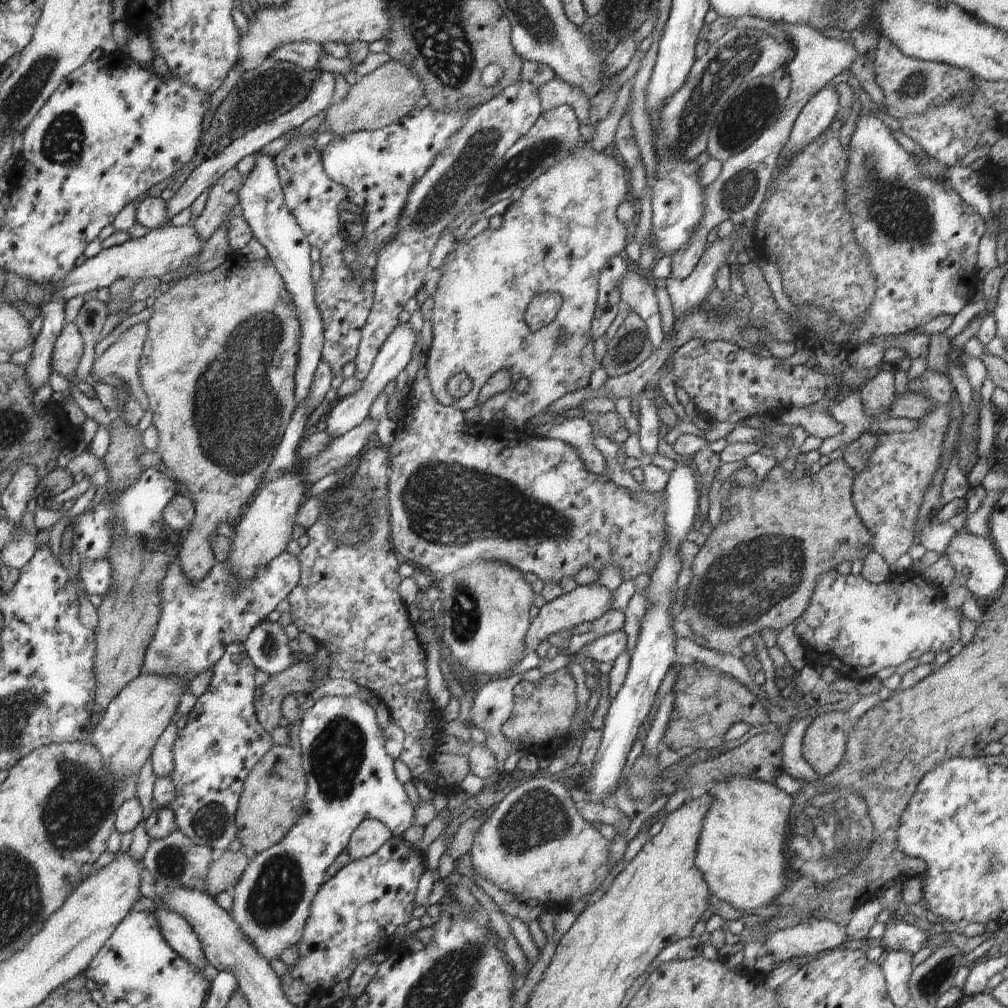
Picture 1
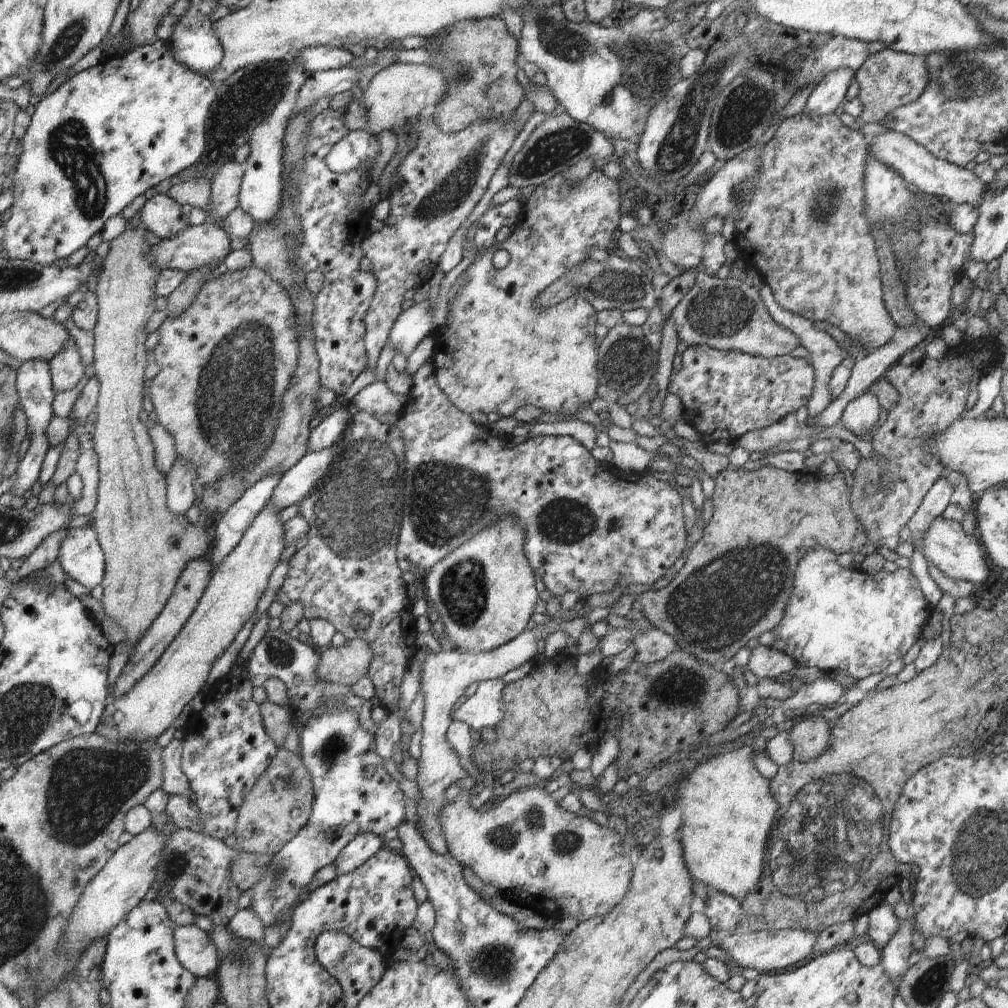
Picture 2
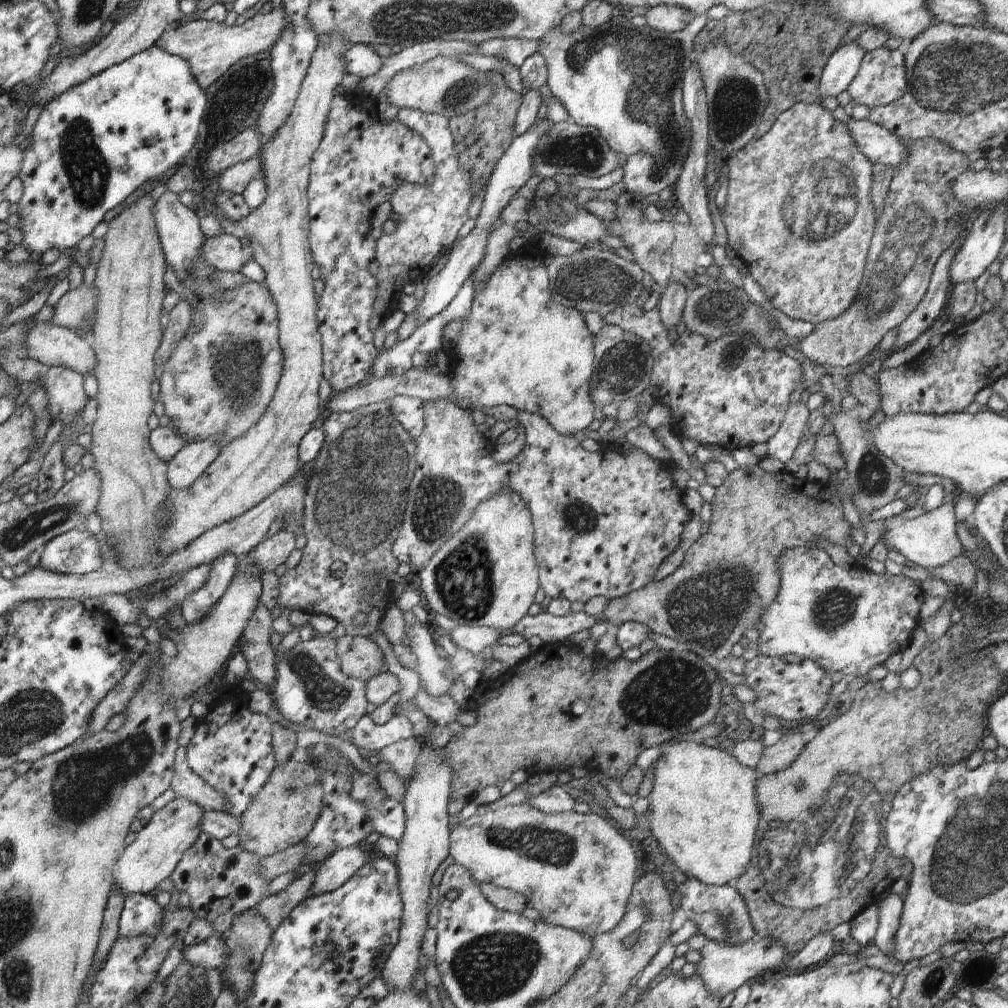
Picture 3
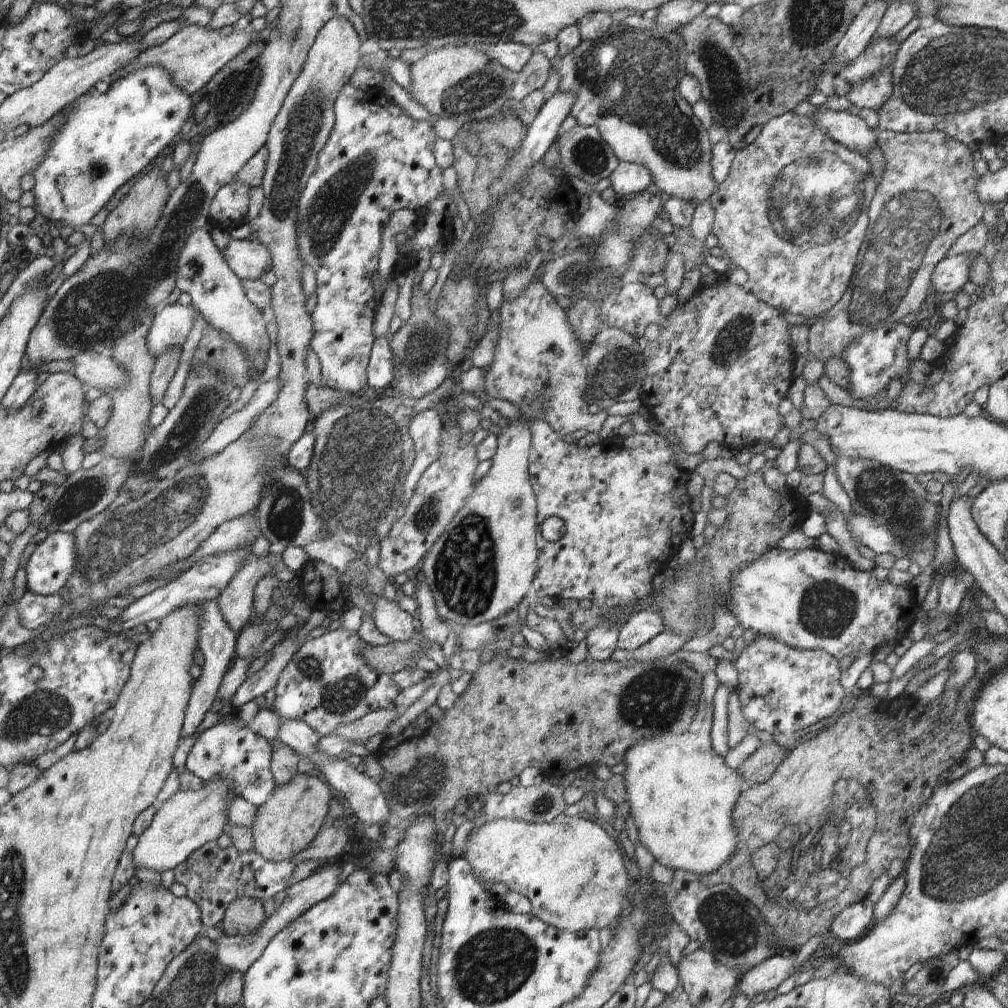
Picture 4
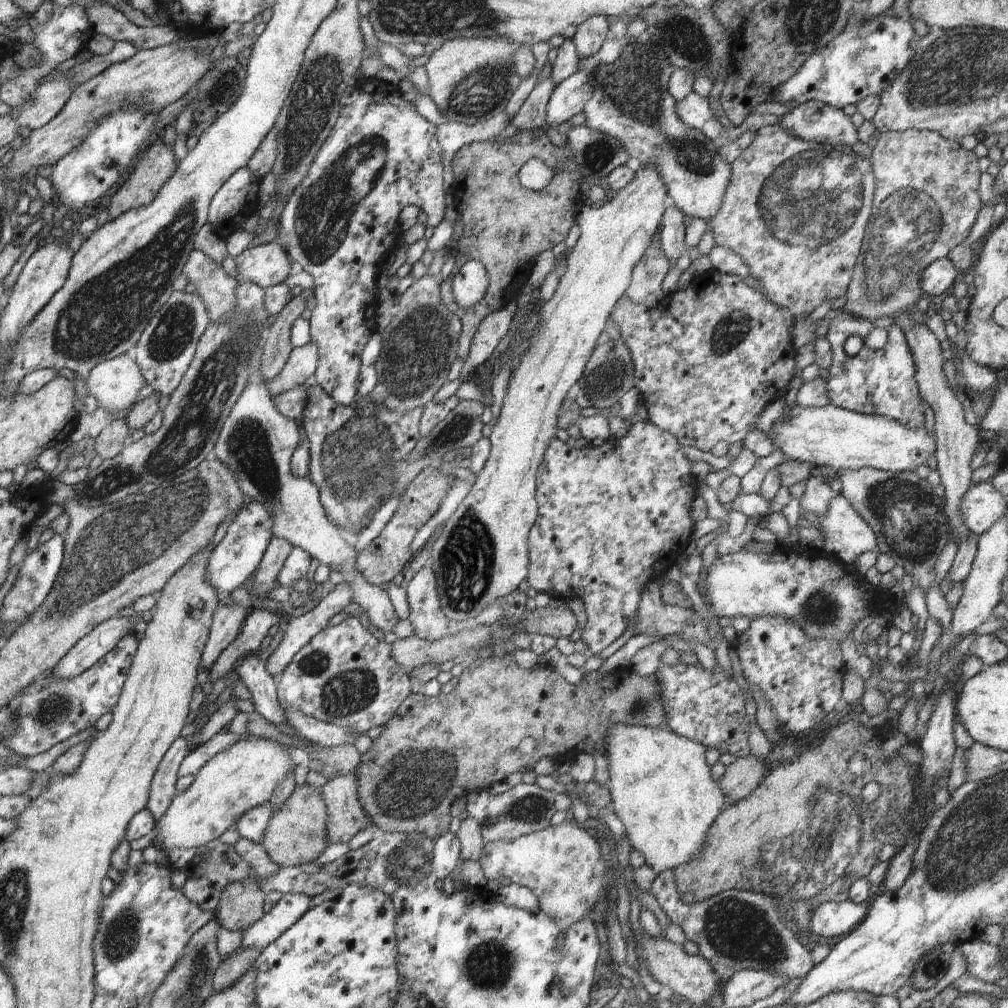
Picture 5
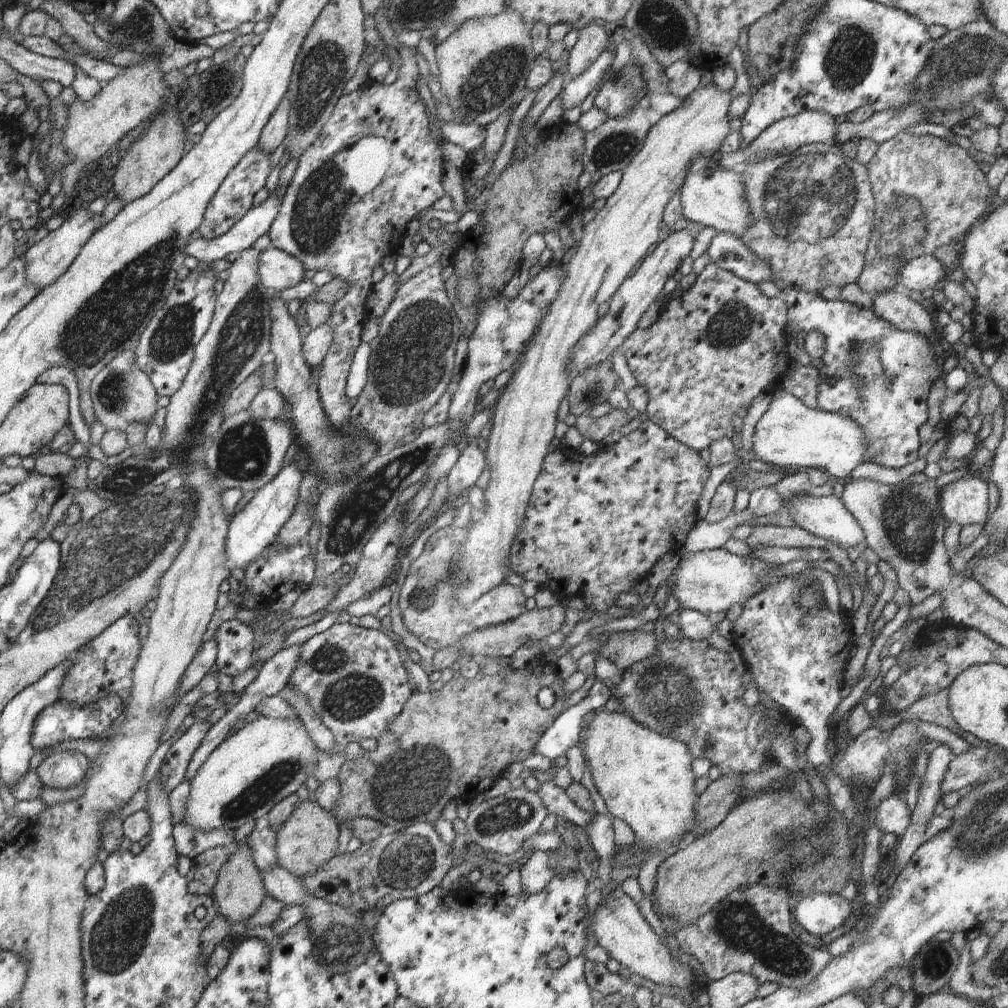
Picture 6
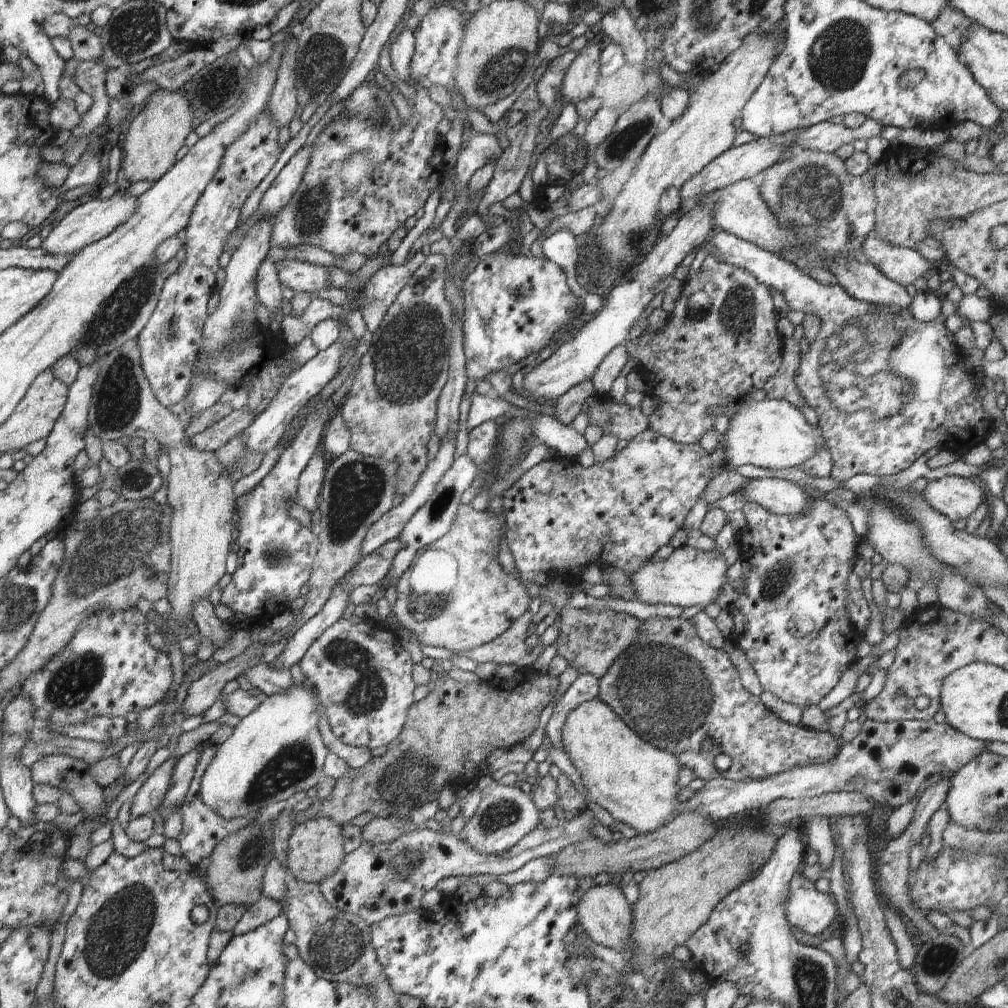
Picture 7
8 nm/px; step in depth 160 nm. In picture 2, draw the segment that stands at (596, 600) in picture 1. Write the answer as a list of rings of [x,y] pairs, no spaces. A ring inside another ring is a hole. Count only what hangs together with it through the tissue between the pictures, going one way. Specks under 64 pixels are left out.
[[[562,609],[554,617],[548,617],[548,622],[543,625],[536,625],[532,630],[523,632],[510,642],[483,653],[452,648],[449,651],[441,650],[437,653],[431,649],[425,650],[425,657],[421,664],[420,691],[422,691],[425,709],[422,719],[422,738],[420,758],[417,760],[417,775],[415,778],[421,801],[417,804],[417,815],[421,825],[417,828],[420,836],[426,841],[432,852],[443,855],[449,852],[447,842],[441,825],[441,809],[446,806],[444,794],[450,785],[456,784],[460,778],[468,774],[460,764],[457,752],[446,740],[445,734],[451,723],[451,711],[458,698],[465,694],[466,687],[472,683],[487,681],[504,676],[506,672],[522,666],[524,662],[535,660],[538,641],[545,638],[556,630],[558,626],[570,621],[570,611]]]

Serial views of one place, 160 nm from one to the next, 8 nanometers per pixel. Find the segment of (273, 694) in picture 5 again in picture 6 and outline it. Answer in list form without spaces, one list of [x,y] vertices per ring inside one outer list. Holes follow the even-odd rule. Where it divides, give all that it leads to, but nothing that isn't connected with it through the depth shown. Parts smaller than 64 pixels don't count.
[[[234,619],[220,624],[213,636],[218,644],[219,673],[237,677],[254,663],[254,634],[244,622]]]

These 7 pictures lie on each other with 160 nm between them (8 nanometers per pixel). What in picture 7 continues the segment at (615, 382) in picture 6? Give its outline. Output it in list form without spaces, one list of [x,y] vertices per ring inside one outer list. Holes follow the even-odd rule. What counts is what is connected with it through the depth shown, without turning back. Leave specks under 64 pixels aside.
[[[589,378],[586,382],[570,388],[568,392],[562,394],[556,400],[555,420],[558,420],[564,426],[571,426],[576,416],[583,411],[582,406],[584,406],[584,402],[595,394],[593,378]]]

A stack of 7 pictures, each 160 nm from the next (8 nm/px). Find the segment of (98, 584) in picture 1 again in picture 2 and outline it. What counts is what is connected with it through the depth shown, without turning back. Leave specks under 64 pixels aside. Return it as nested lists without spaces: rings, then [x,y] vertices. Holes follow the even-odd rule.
[[[93,527],[68,528],[58,551],[57,561],[71,578],[94,588],[103,578],[104,553]]]

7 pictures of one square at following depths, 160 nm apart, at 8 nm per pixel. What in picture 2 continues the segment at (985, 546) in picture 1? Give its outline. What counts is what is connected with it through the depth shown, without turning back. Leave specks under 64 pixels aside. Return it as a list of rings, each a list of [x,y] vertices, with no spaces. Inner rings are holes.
[[[935,518],[922,533],[921,551],[928,563],[935,564],[946,576],[953,579],[967,580],[974,584],[985,582],[988,578],[986,550],[977,535],[967,536],[962,525],[956,521]]]

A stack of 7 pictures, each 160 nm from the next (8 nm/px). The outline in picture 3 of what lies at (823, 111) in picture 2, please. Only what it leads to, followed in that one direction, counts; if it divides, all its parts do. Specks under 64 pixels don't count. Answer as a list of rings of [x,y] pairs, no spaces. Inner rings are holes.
[[[856,39],[839,46],[823,67],[819,84],[821,98],[823,96],[836,97],[840,92],[847,90],[858,74],[865,54],[866,52],[856,42]]]

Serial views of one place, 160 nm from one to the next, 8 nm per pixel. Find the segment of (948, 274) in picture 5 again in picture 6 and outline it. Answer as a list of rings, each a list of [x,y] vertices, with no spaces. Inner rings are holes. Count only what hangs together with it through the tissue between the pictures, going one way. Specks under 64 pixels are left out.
[[[924,255],[908,261],[896,274],[896,283],[912,291],[941,287],[946,280],[948,269],[933,255]]]

